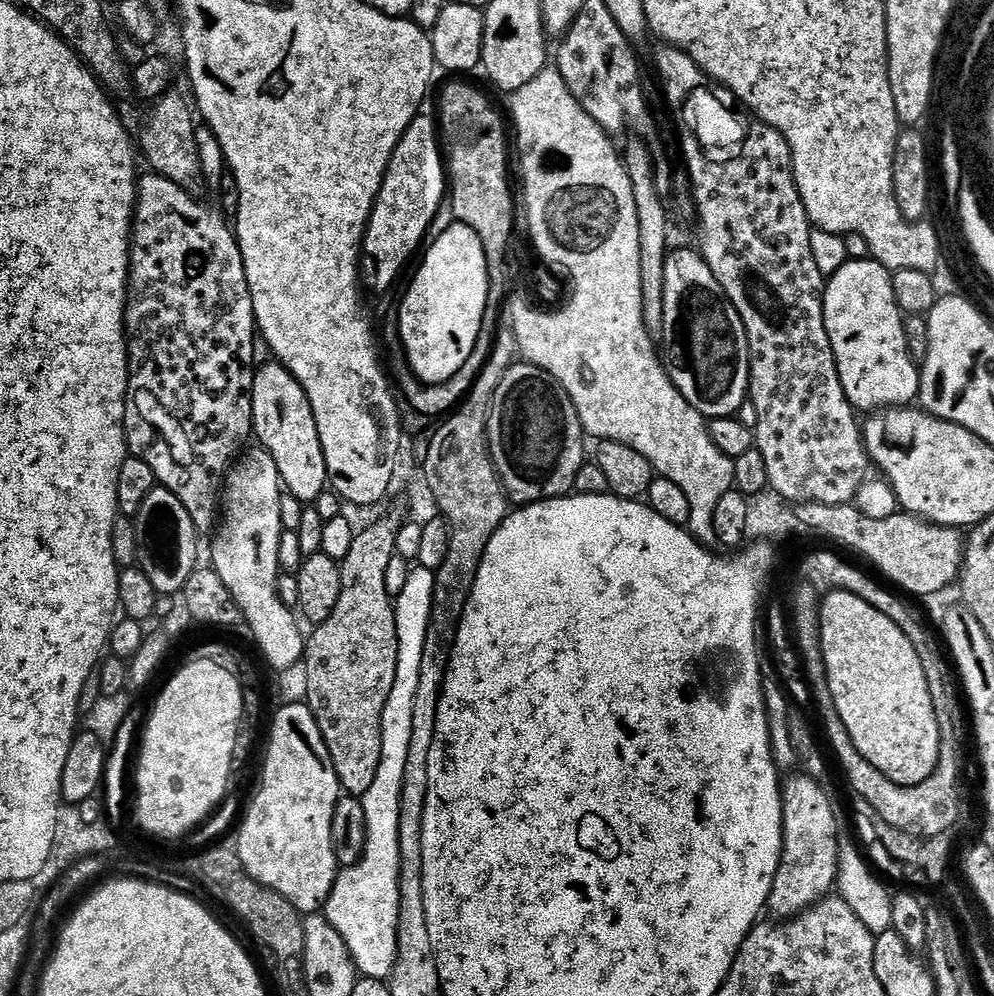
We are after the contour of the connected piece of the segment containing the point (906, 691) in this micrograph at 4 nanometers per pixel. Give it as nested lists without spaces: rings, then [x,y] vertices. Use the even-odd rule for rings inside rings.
[[[833,591],[823,597],[822,603],[819,605],[819,625],[820,650],[824,655],[823,670],[827,672],[826,690],[834,698],[834,704],[842,718],[842,722],[854,726],[855,735],[860,743],[859,749],[862,758],[866,758],[866,762],[870,762],[870,766],[882,770],[882,774],[886,774],[886,778],[890,778],[890,782],[894,782],[898,786],[918,786],[922,782],[926,782],[926,778],[930,778],[934,774],[942,759],[940,724],[935,704],[931,698],[930,686],[927,682],[927,671],[922,668],[922,658],[918,654],[918,650],[910,642],[910,638],[906,638],[906,634],[900,629],[899,623],[888,618],[882,610],[870,605],[869,602],[860,598],[858,594],[845,591]],[[880,724],[888,724],[888,744],[868,744],[872,740],[872,735],[880,736],[883,734],[884,728]]]

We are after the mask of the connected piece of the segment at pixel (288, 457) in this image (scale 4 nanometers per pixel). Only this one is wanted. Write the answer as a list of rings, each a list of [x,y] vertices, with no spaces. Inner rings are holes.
[[[278,362],[257,367],[252,387],[252,426],[254,436],[263,449],[273,456],[280,471],[280,482],[287,495],[301,502],[316,502],[330,484],[330,473],[324,457],[324,444],[320,441],[314,410],[306,398],[306,390]]]

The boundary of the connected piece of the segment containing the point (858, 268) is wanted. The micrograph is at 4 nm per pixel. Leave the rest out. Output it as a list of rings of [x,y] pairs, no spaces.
[[[871,258],[866,260],[848,259],[833,276],[827,277],[826,287],[824,290],[824,321],[826,322],[826,334],[830,338],[830,346],[834,350],[834,358],[838,366],[838,378],[842,382],[842,390],[846,398],[850,401],[853,409],[859,410],[864,414],[881,411],[885,408],[902,408],[911,405],[920,395],[920,368],[912,361],[912,356],[908,353],[908,336],[904,333],[904,320],[898,302],[894,286],[892,285],[892,272],[886,266],[882,266],[878,261]]]

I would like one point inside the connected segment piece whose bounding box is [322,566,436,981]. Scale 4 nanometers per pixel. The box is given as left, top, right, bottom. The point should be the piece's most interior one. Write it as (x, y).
(364, 906)

